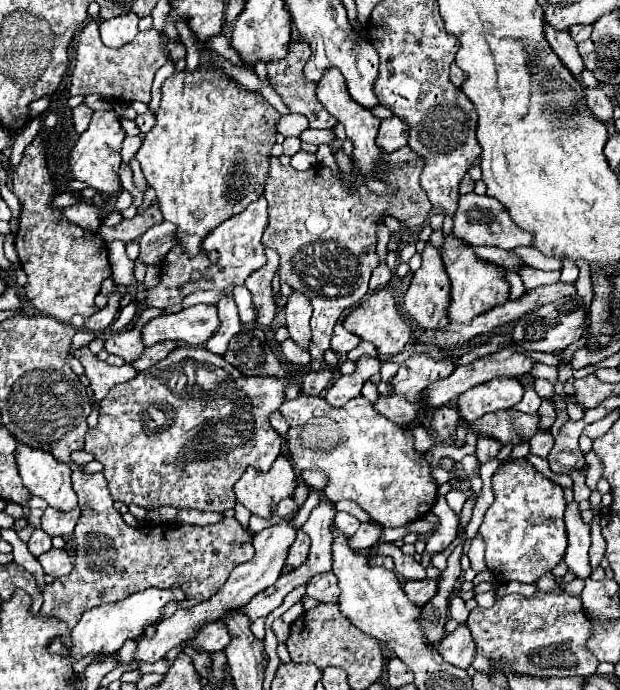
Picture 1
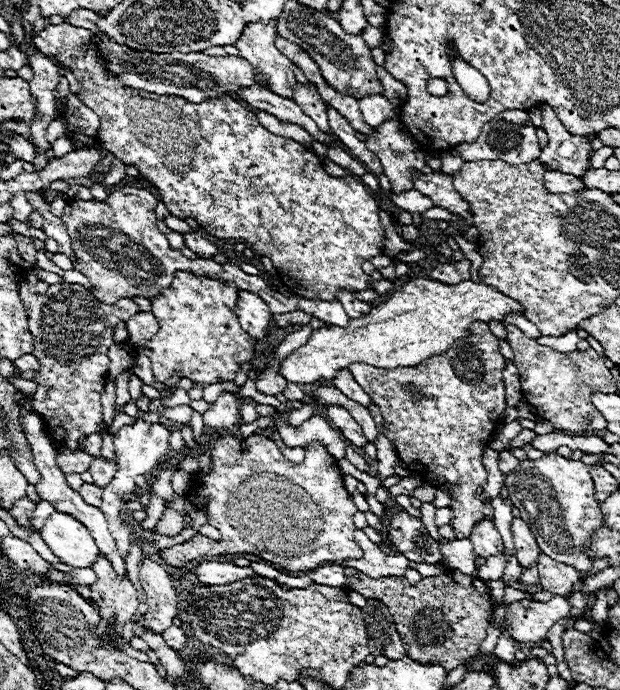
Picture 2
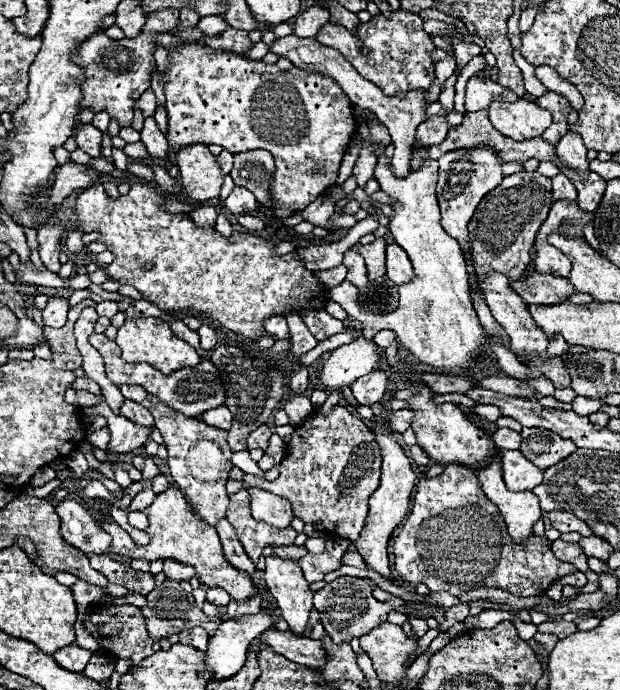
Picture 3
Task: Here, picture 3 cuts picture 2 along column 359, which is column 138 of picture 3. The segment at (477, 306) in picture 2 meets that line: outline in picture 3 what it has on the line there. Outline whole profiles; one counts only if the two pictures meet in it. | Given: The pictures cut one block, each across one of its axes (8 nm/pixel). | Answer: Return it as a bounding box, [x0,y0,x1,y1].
[114,316,202,374]

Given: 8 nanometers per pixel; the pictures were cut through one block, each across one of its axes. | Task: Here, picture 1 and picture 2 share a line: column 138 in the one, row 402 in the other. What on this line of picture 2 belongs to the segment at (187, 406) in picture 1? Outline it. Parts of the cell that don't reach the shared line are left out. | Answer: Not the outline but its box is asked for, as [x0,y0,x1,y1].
[348,322,506,538]

